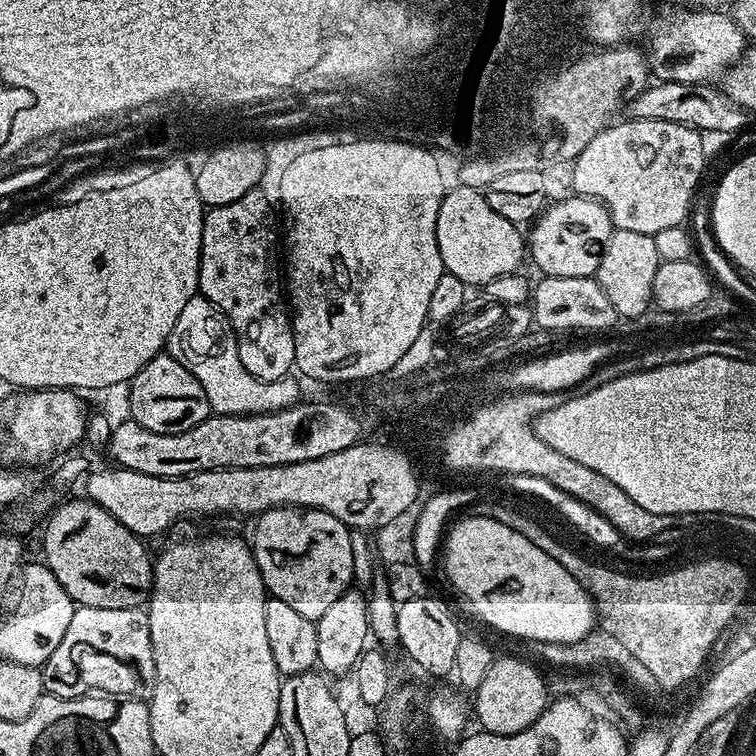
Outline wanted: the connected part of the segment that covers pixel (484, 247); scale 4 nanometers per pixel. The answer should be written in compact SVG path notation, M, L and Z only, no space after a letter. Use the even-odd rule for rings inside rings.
M456 186L456 189L445 191L444 201L438 210L438 226L436 237L438 238L438 250L442 254L445 272L454 274L466 286L483 286L494 282L494 278L502 278L506 274L516 272L519 264L526 260L526 240L520 237L521 229L511 224L502 214L490 206L487 195L475 188Z

